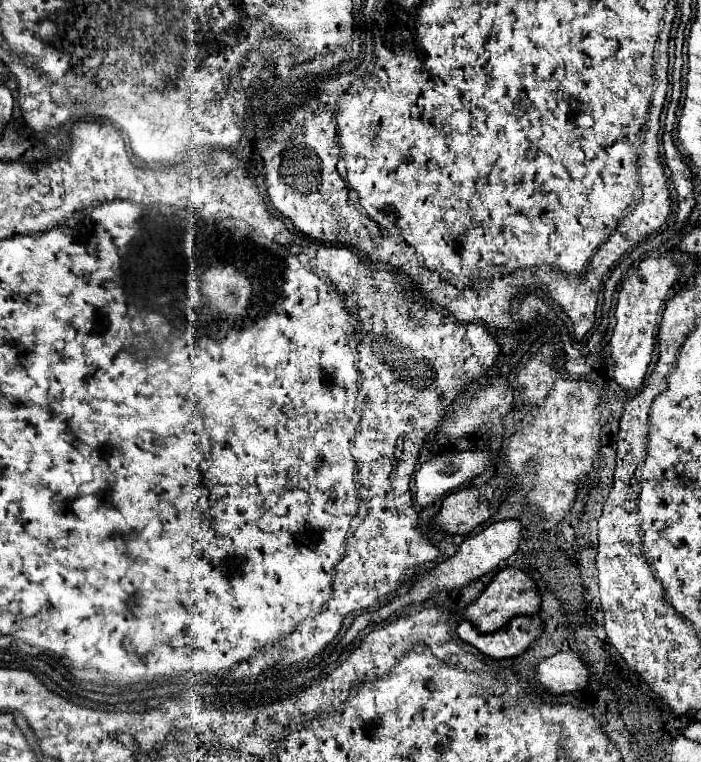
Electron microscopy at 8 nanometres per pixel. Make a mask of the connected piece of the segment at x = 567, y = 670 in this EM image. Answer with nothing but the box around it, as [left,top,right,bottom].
[537,652,589,694]

